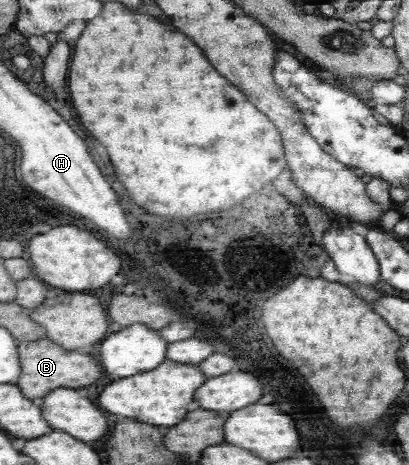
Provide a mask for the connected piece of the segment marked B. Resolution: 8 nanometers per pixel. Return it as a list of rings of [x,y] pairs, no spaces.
[[[43,338],[39,342],[21,342],[18,346],[19,358],[23,358],[23,378],[19,378],[17,386],[23,390],[23,394],[27,394],[27,398],[45,398],[51,390],[63,386],[83,388],[95,384],[101,378],[101,366],[95,358],[91,358],[89,354],[65,350],[53,340]]]

